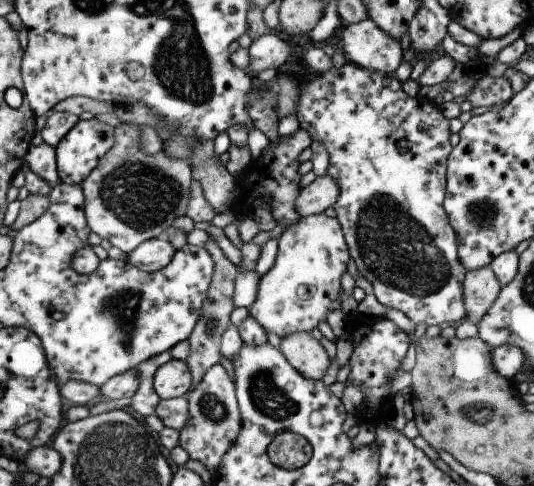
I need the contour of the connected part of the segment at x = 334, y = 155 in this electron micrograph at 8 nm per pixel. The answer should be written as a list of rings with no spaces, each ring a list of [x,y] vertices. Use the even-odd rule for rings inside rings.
[[[292,44],[294,47],[294,55],[288,59],[288,63],[284,63],[280,67],[282,71],[290,71],[294,79],[300,81],[300,101],[298,101],[298,111],[296,117],[299,127],[310,133],[310,137],[314,141],[322,141],[324,149],[328,151],[329,166],[327,169],[328,175],[336,181],[336,185],[340,187],[340,195],[333,208],[336,211],[336,218],[340,222],[346,245],[349,249],[350,257],[356,263],[356,267],[360,275],[367,281],[370,281],[374,289],[374,295],[382,305],[392,309],[403,311],[404,315],[411,319],[417,326],[426,324],[430,326],[439,326],[442,323],[449,323],[457,326],[466,318],[466,309],[464,309],[464,295],[462,295],[462,282],[465,279],[464,265],[458,259],[458,243],[456,243],[456,233],[448,221],[448,216],[444,211],[443,201],[446,195],[447,182],[447,159],[452,151],[453,146],[450,144],[450,129],[449,119],[446,119],[442,114],[440,105],[436,105],[428,98],[423,98],[420,95],[410,97],[402,90],[402,82],[399,81],[394,74],[384,74],[372,69],[365,69],[356,65],[356,63],[347,62],[339,67],[330,67],[324,73],[306,73],[304,67],[298,65],[302,53],[306,51],[301,45]]]

